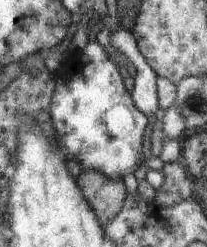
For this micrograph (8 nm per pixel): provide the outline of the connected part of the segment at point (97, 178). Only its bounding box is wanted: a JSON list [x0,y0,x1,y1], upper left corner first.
[75,169,127,229]

